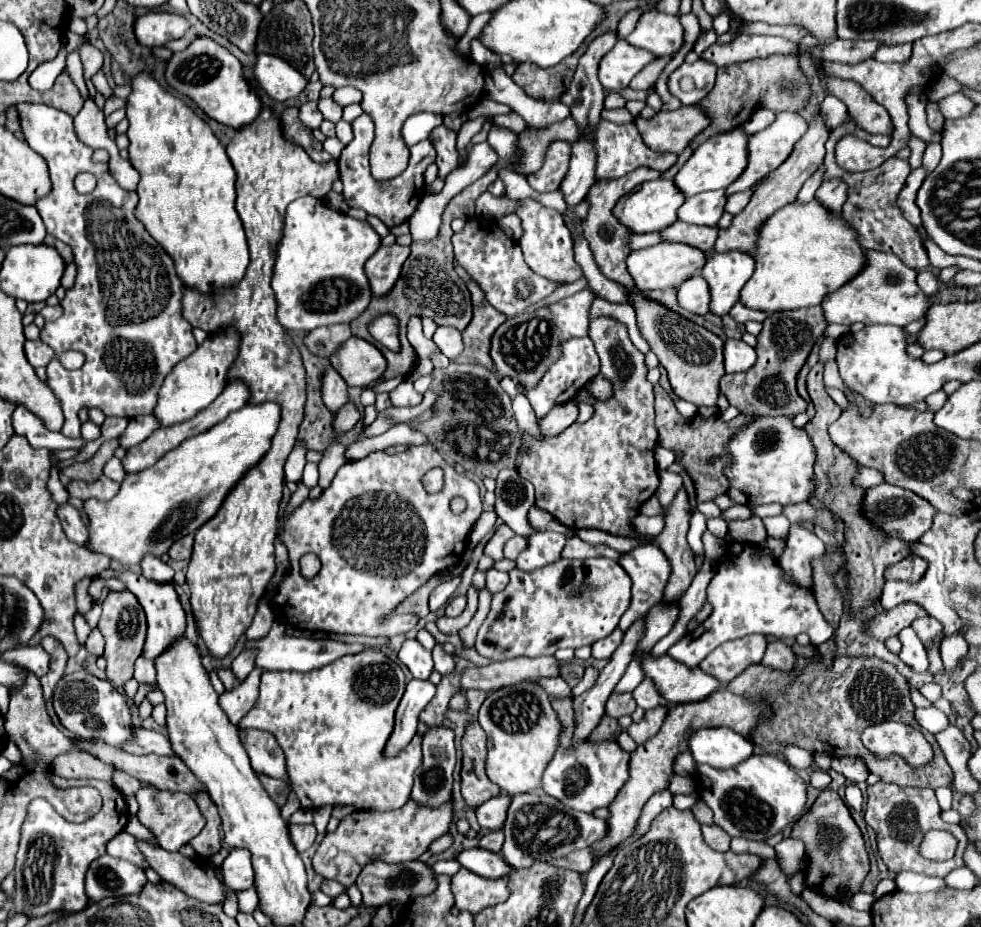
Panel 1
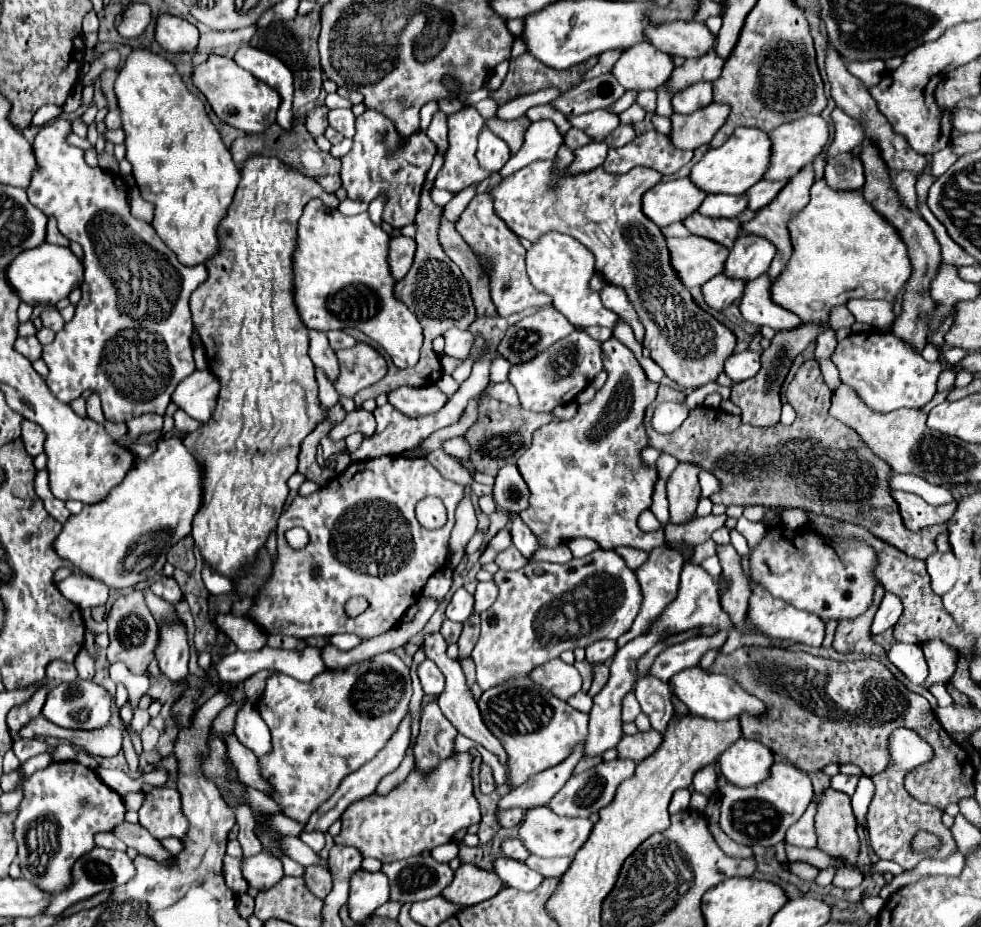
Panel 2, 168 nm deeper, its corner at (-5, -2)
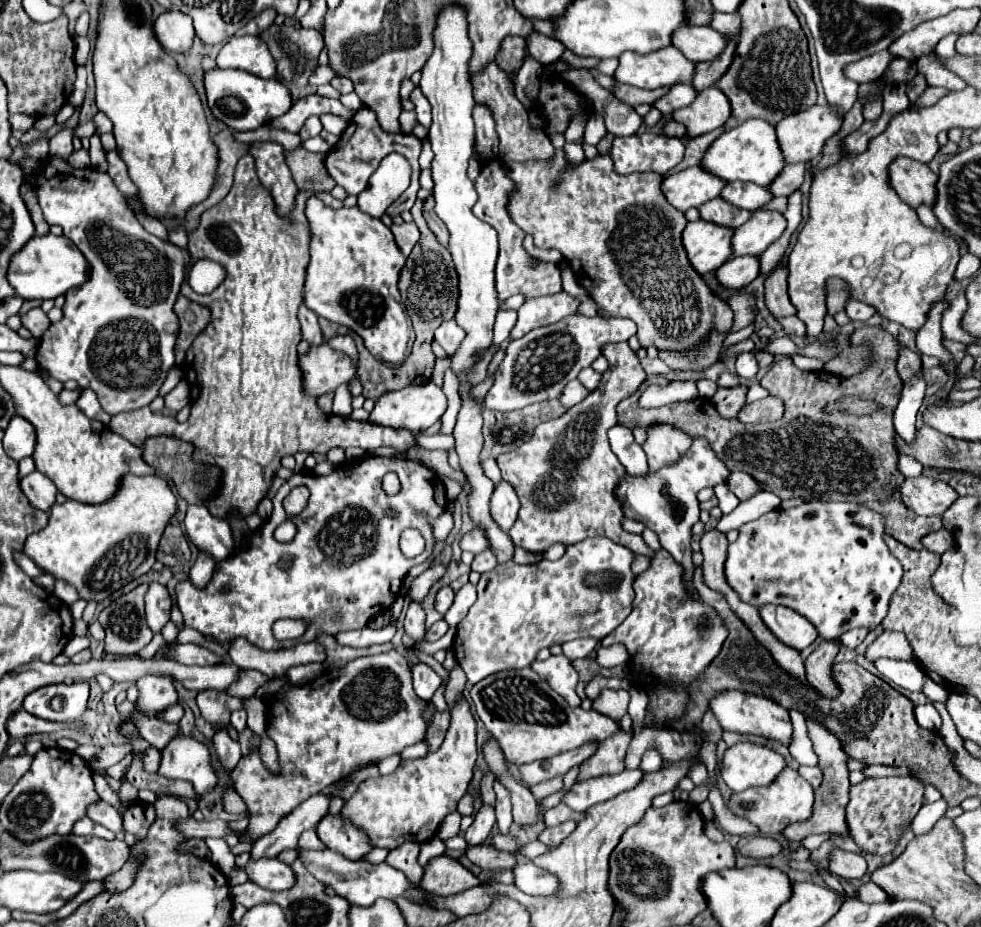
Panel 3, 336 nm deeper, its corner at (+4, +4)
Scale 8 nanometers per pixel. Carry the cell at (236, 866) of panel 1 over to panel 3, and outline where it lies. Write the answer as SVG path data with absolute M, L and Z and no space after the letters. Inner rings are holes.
M276 858L270 860L250 860L250 868L246 868L246 874L252 882L258 882L266 890L288 890L296 882L296 874L292 868Z

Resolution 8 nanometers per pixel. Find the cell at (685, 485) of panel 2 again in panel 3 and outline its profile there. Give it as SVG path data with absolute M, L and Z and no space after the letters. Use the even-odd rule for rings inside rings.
M652 424L646 432L648 436L642 448L648 456L650 468L662 468L662 464L678 460L678 456L684 456L692 444L690 436L672 424Z

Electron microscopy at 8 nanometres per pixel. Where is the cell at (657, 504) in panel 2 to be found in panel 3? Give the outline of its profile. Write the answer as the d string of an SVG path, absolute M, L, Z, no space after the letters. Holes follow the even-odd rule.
M614 424L608 430L608 438L610 438L610 446L612 452L618 456L618 460L624 464L624 468L628 472L646 472L648 470L648 462L646 462L646 454L642 450L640 444L636 444L632 430L622 426L622 424Z

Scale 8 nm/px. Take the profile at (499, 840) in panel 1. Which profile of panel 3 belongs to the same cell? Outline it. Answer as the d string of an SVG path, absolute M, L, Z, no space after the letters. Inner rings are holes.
M536 840L536 842L530 842L528 846L524 846L524 848L522 848L522 854L524 854L524 856L528 856L530 860L534 860L536 856L542 856L542 854L546 854L555 848L556 846L547 847L546 844L542 844L540 840Z

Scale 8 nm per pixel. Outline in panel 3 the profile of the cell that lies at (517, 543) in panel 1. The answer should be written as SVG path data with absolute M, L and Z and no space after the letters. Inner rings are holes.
M484 550L482 554L478 554L470 566L474 572L490 572L492 568L496 568L496 560L494 560L494 554L490 550Z

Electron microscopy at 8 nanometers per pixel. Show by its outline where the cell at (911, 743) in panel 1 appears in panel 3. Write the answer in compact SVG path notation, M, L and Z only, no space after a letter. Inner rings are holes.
M868 778L856 786L850 788L850 802L846 806L846 822L850 828L850 836L856 840L856 844L872 854L888 854L894 850L898 836L902 832L902 828L914 820L914 816L918 814L920 806L922 806L922 794L924 794L924 784L916 778Z

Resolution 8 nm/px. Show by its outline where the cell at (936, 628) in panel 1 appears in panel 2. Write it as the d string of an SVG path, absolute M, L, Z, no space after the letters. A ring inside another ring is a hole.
M927 640L921 644L921 648L929 664L929 678L925 688L929 688L933 682L947 682L957 668L957 650L943 640Z

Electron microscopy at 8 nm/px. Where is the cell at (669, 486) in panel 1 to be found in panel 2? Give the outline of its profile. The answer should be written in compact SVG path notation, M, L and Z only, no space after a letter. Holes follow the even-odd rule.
M663 454L659 460L657 460L657 470L659 470L659 476L667 482L669 480L669 476L673 474L673 470L677 468L677 460L673 458L673 456L669 456L669 454Z

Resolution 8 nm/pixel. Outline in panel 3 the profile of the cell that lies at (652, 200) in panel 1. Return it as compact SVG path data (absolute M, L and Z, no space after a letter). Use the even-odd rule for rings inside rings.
M692 166L670 174L662 182L664 196L670 200L670 204L674 204L674 208L682 208L682 212L718 198L724 186L726 182L722 178L706 172L702 166Z

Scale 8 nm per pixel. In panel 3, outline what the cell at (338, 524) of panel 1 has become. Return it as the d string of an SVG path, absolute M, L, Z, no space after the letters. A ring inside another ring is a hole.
M358 458L338 464L328 476L294 472L276 492L272 504L272 516L258 533L250 535L246 550L218 562L206 588L196 588L190 578L176 584L176 604L184 616L184 624L204 636L212 636L220 644L246 638L260 650L280 650L292 648L298 642L314 642L318 634L336 636L344 630L364 628L396 600L406 572L430 558L434 538L428 518L438 518L444 512L446 496L436 474L420 462L408 458ZM386 472L398 474L400 490L394 496L388 496L380 488ZM300 484L310 490L310 498L308 506L290 518L298 534L288 544L276 542L272 538L276 526L288 520L282 500ZM416 496L418 508L406 508L408 500ZM386 510L394 510L398 514L396 520L388 520L384 516ZM406 528L420 530L426 540L426 550L412 560L404 558L398 546L400 534ZM224 588L230 588L230 592L222 592ZM352 596L354 602L350 602ZM280 618L304 618L312 624L302 638L278 642L272 634L272 624Z

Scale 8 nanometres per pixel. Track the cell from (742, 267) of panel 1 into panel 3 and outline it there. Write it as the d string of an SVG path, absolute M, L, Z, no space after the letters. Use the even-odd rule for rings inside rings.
M754 210L750 220L736 228L732 238L734 256L762 254L786 230L786 218L778 210Z

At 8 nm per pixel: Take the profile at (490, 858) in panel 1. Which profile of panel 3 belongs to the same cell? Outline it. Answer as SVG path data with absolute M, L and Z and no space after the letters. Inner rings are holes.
M534 862L528 864L520 864L514 868L514 884L526 892L526 894L534 894L534 896L550 896L558 892L558 878L542 868L538 868Z

